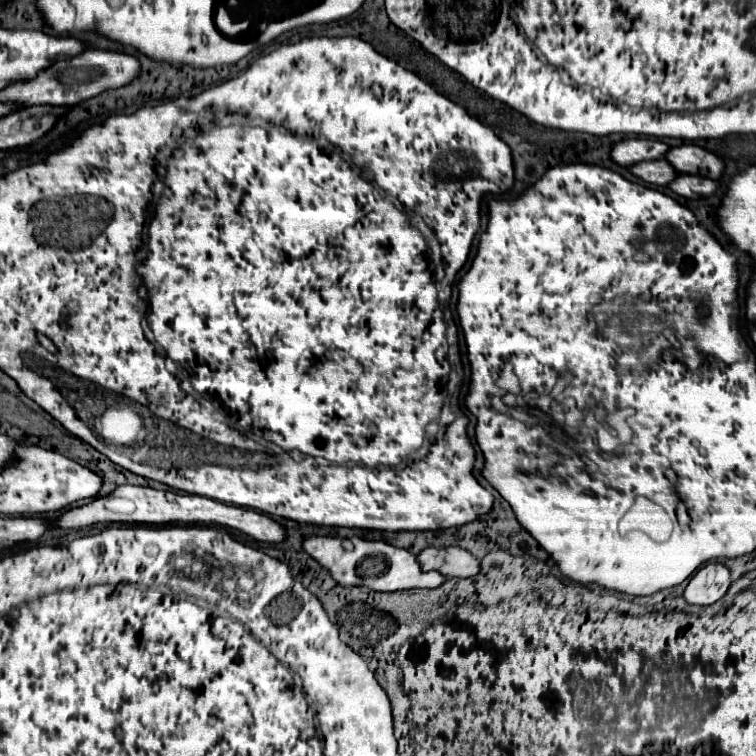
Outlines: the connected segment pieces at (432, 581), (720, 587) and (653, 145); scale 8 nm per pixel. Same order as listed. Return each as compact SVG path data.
M309 537L303 543L303 549L325 567L333 579L341 585L363 585L375 591L399 591L399 589L435 589L441 587L447 577L439 571L423 571L415 555L407 549L393 547L385 541L367 541L361 537Z
M707 563L697 571L685 589L685 599L691 605L713 605L731 585L731 573L723 563Z
M625 139L611 149L611 157L615 163L631 167L641 161L665 159L665 151L669 151L669 145L657 139Z

